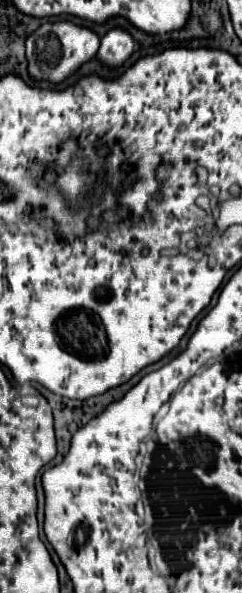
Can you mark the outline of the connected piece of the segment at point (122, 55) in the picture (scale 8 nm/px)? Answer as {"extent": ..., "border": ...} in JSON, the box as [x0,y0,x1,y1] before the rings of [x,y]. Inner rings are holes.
{"extent":[98,27,134,67],"border":[[[114,27],[100,39],[98,57],[110,67],[118,67],[132,55],[132,51],[134,51],[134,39],[130,31],[122,27]]]}

